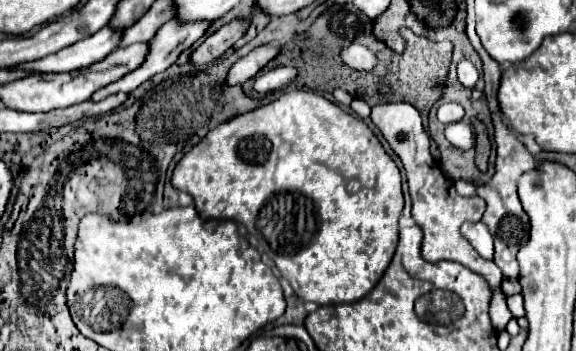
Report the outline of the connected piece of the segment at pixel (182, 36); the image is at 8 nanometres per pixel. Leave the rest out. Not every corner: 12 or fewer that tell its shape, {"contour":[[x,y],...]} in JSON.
{"contour":[[168,20],[148,42],[132,74],[92,94],[94,102],[130,94],[176,62],[204,36],[210,22]]}

